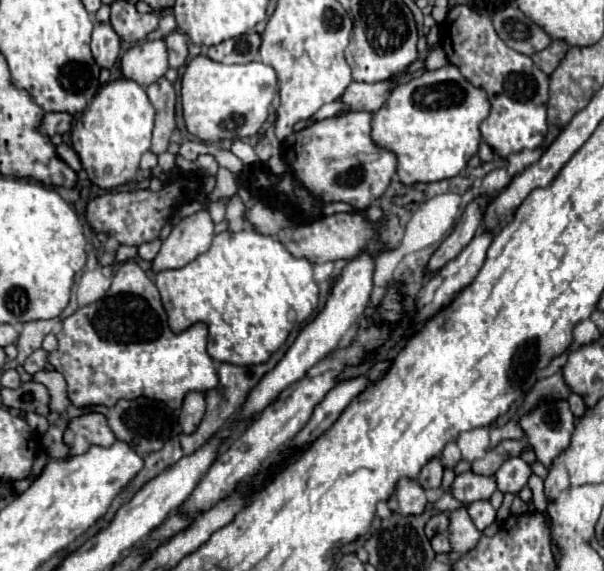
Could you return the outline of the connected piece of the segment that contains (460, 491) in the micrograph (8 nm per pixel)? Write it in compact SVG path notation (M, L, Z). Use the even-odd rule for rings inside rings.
M472 471L456 475L450 489L450 493L464 505L470 505L472 501L480 501L480 499L490 499L494 491L496 491L496 481L492 477L476 475Z

